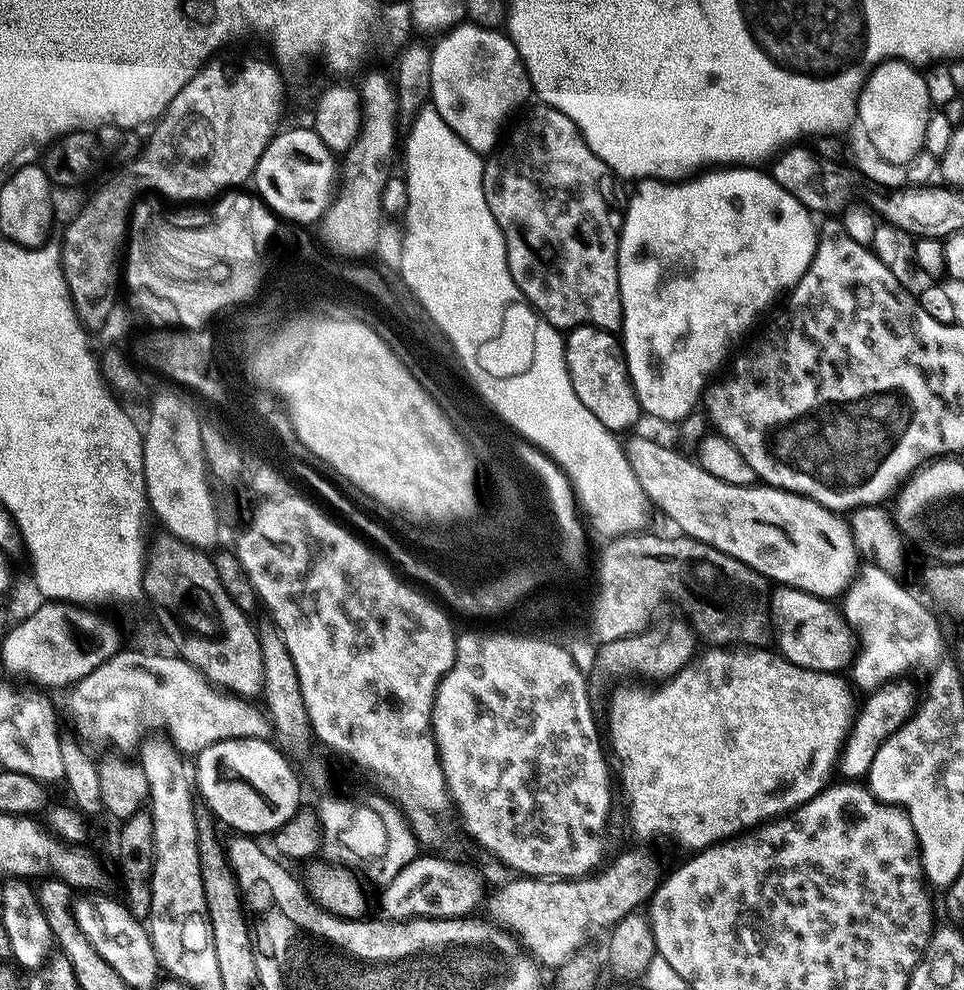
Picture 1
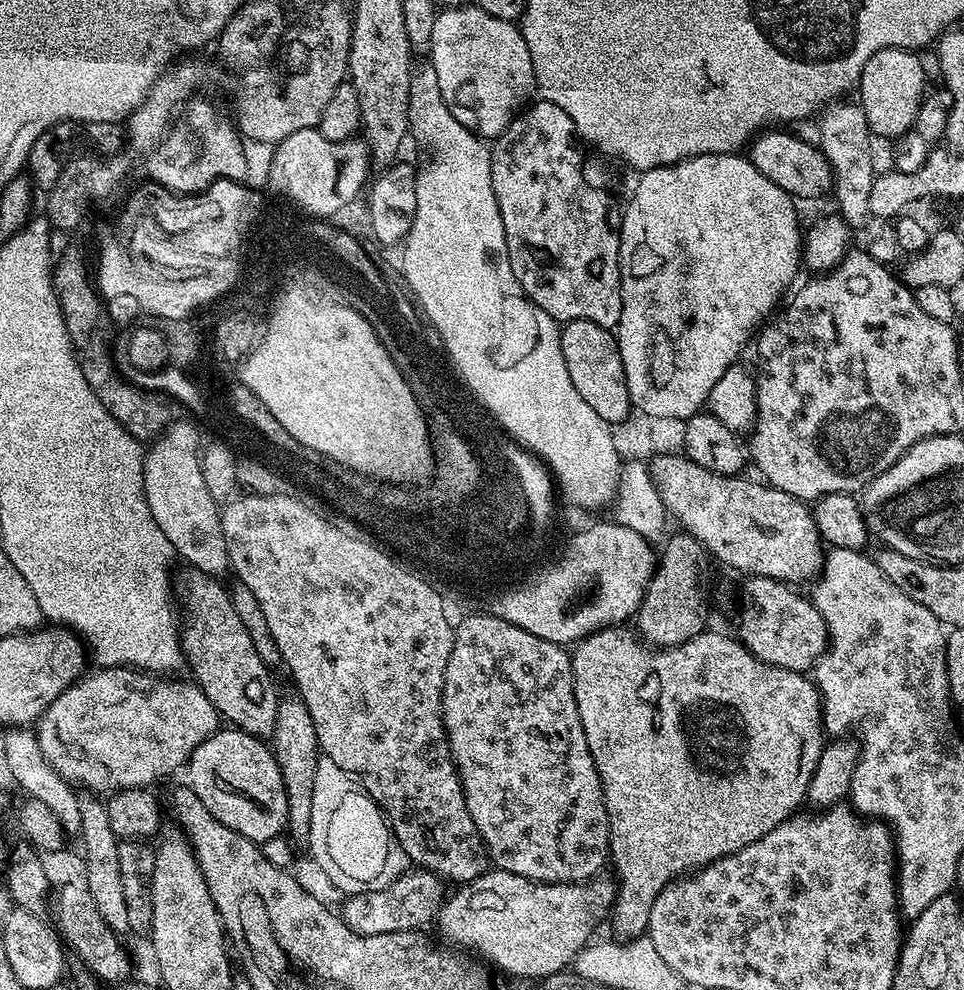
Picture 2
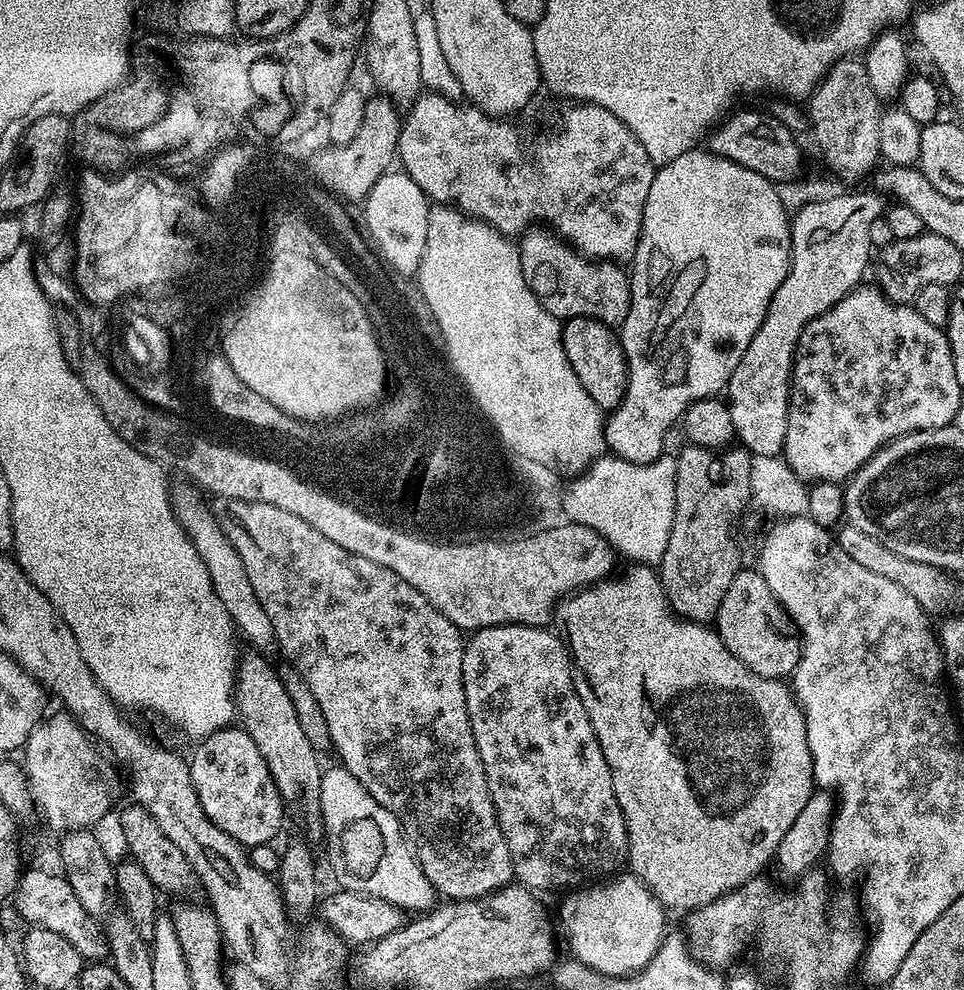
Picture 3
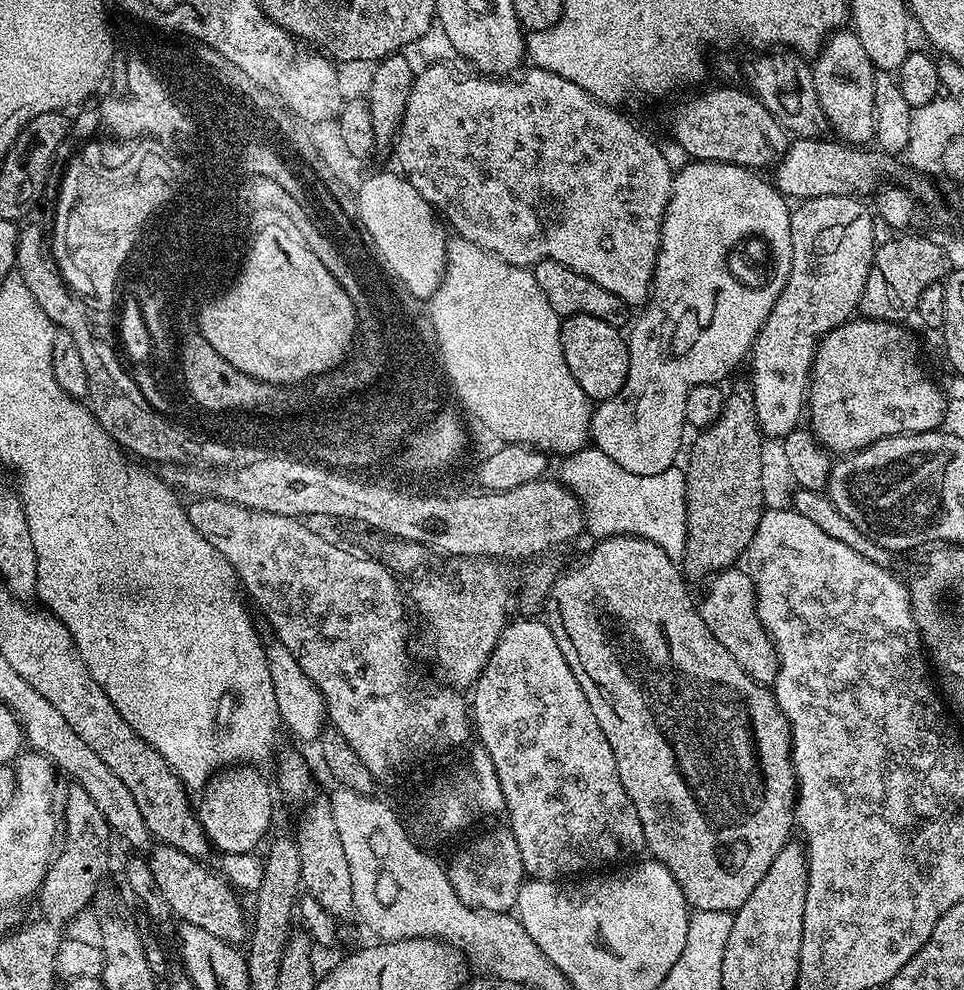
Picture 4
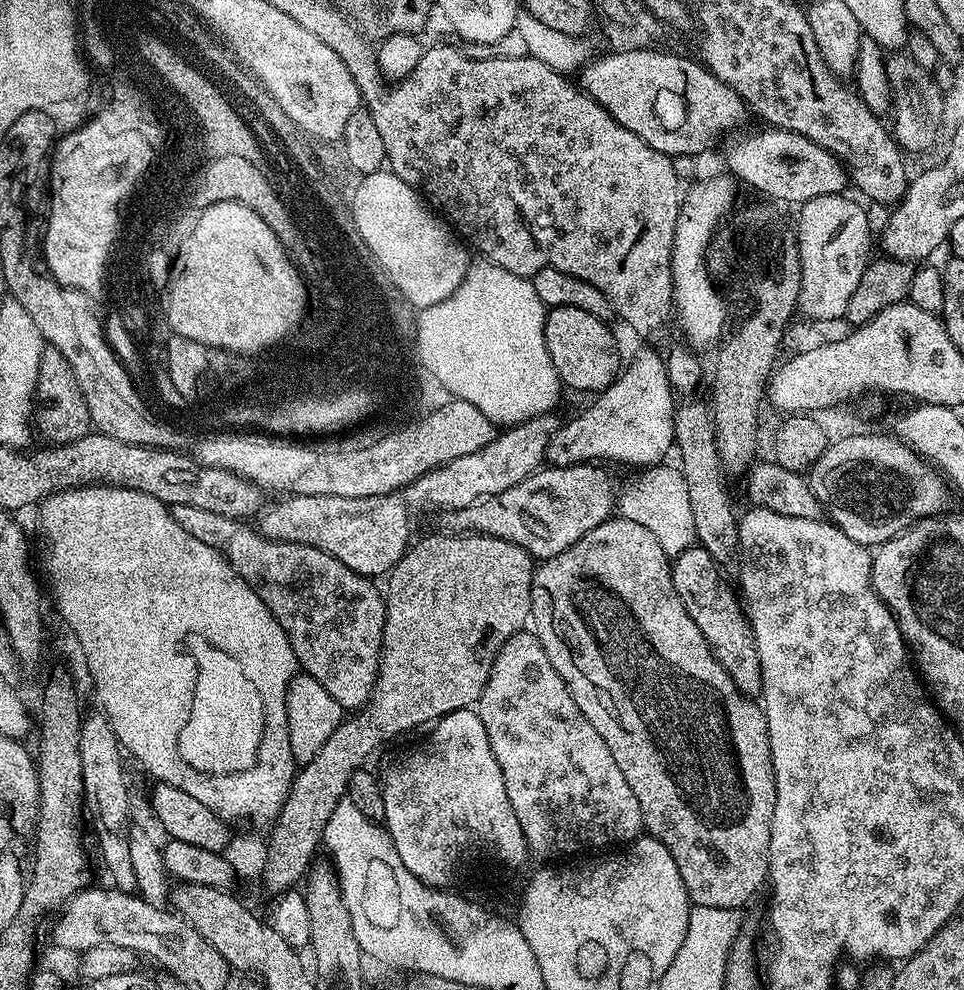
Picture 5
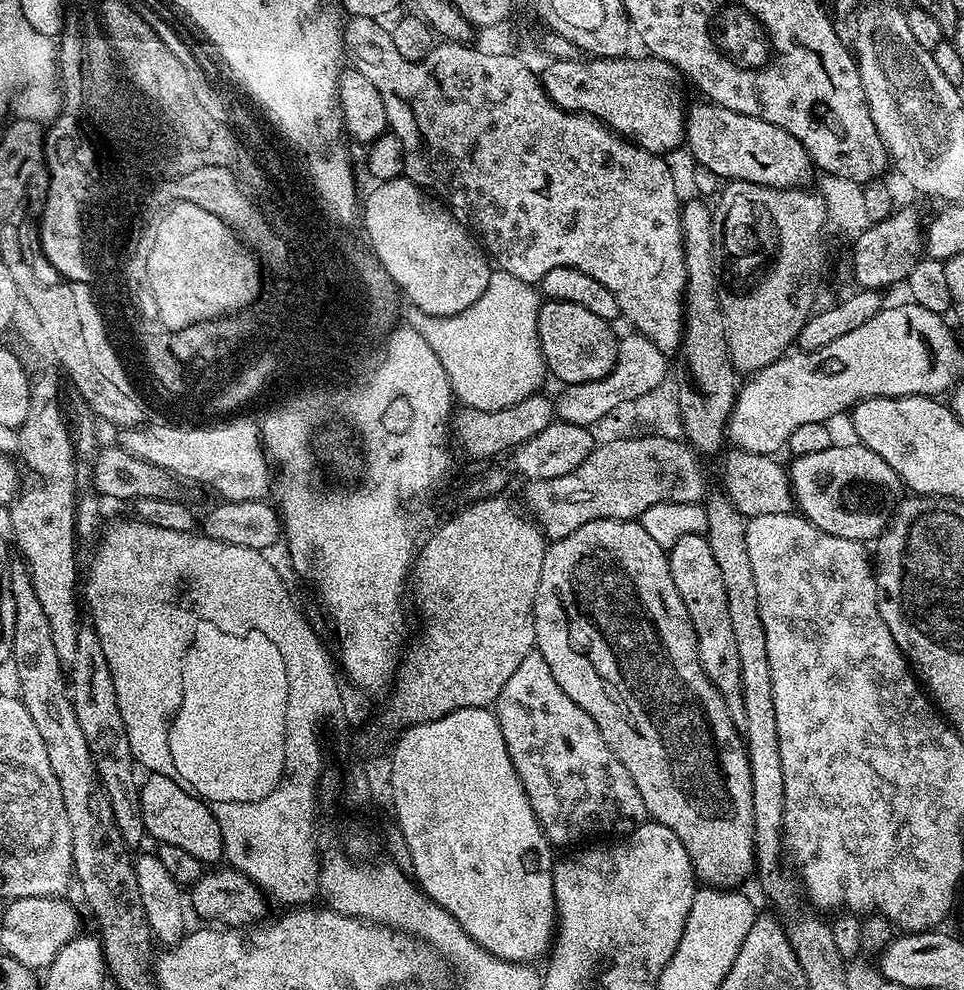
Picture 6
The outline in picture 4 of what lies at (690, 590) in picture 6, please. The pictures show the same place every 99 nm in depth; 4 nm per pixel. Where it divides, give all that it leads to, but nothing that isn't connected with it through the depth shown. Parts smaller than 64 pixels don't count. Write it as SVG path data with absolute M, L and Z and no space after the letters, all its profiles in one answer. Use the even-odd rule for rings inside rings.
M733 566L725 568L723 572L715 573L711 577L712 585L704 596L704 601L699 601L700 617L706 622L710 634L742 666L746 675L751 676L759 684L768 686L776 678L776 646L772 638L762 626L756 613L756 591L752 588L752 579L743 567Z

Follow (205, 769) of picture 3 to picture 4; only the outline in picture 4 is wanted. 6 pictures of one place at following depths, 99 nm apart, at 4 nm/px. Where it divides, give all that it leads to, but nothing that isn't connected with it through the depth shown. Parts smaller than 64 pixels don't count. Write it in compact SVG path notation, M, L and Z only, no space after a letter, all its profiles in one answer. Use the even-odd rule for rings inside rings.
M255 767L228 768L217 771L204 785L198 804L198 819L204 827L211 847L230 855L255 853L260 839L272 824L272 796L268 784L255 772ZM218 773L218 774L217 774ZM217 774L217 776L216 776Z

